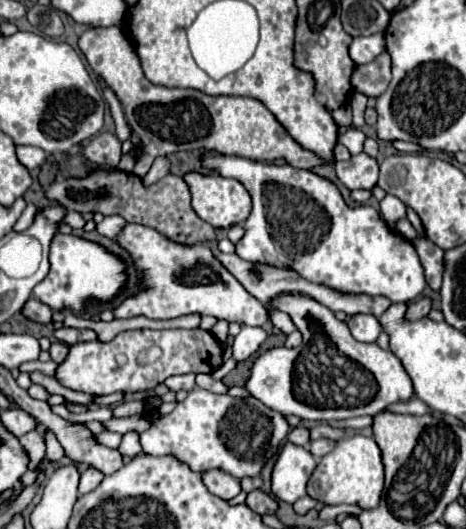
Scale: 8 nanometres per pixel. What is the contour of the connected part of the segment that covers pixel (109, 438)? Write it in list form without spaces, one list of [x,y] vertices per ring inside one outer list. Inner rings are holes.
[[[103,431],[103,433],[101,433],[97,439],[99,439],[99,443],[101,443],[101,445],[111,447],[111,449],[117,449],[117,447],[119,447],[119,443],[121,443],[121,437],[123,437],[123,435],[119,435],[119,433]]]

